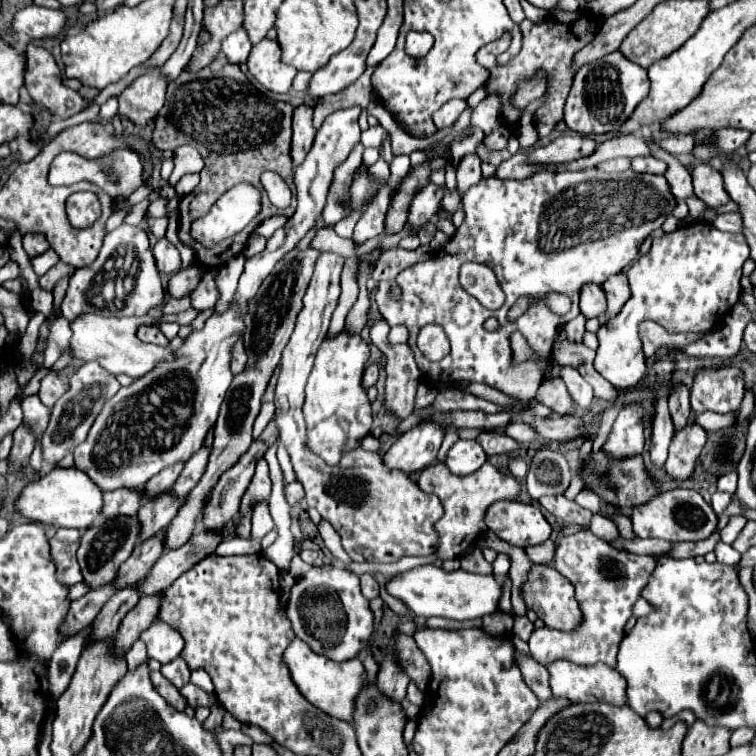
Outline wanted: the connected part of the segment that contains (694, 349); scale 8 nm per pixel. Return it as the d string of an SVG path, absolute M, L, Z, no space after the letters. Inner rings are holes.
M737 302L731 314L725 316L725 326L717 334L705 336L691 346L669 350L683 350L687 356L737 356L743 344L743 328L749 320L753 320L753 314L745 308L743 302Z

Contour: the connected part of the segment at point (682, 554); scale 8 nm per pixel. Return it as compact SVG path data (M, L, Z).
M719 534L707 538L707 542L675 542L671 546L671 552L665 554L655 554L655 556L671 556L671 558L695 558L695 556L705 556L715 548L719 540Z

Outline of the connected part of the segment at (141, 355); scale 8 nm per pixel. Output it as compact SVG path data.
M83 314L77 318L77 322L71 322L73 338L71 338L69 350L73 350L75 358L79 358L81 362L95 360L111 374L127 374L131 378L141 378L147 372L151 372L157 364L173 362L177 358L175 352L171 350L171 346L155 346L155 344L141 342L137 338L137 330L140 325L152 324L158 320L159 318L153 318L149 314L141 317L109 316L109 318L97 316L97 314Z

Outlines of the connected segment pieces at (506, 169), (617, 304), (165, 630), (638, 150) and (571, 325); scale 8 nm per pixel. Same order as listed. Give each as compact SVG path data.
M517 152L517 154L511 156L509 160L501 162L501 164L497 166L497 172L495 172L493 176L499 178L499 180L511 180L511 178L521 180L521 178L527 178L527 176L539 172L539 170L545 170L545 168L535 168L535 166L527 164L525 152Z
M621 270L619 274L613 274L611 278L607 278L605 282L603 282L603 290L605 290L605 294L607 294L607 304L609 304L609 308L607 308L607 312L599 318L601 320L601 324L605 324L609 318L613 318L615 314L617 314L617 310L627 302L627 298L629 298L629 284L627 284L627 272L625 270Z
M157 620L141 634L141 640L147 646L149 658L159 660L161 664L177 658L185 646L185 642L177 630L171 630L167 624L157 622Z
M639 134L639 138L611 138L611 140L603 142L595 150L595 154L591 154L591 158L581 158L579 162L571 162L571 166L563 166L563 168L583 170L583 168L593 168L595 164L609 160L609 158L617 158L617 156L635 158L635 156L649 156L649 154L651 154L651 150L641 134Z
M579 314L577 318L573 318L571 322L565 324L565 334L567 334L569 340L573 340L573 342L581 342L583 332L585 332L585 320L587 320L587 318L585 318L583 314Z

